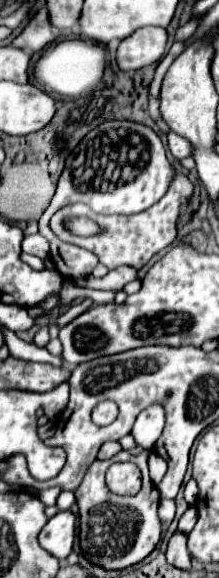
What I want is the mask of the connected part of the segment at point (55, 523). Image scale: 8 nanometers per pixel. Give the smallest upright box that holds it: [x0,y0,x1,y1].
[39,512,75,560]

